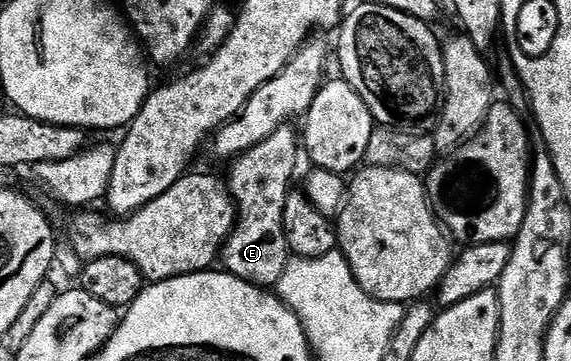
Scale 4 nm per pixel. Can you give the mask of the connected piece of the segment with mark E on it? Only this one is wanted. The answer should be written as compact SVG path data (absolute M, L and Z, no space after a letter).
M284 126L269 134L263 142L257 142L249 150L230 161L231 173L225 176L227 189L235 200L235 228L221 253L221 264L232 276L250 284L270 289L278 285L289 259L285 242L283 215L285 198L292 191L291 175L301 156L301 144L294 127Z

